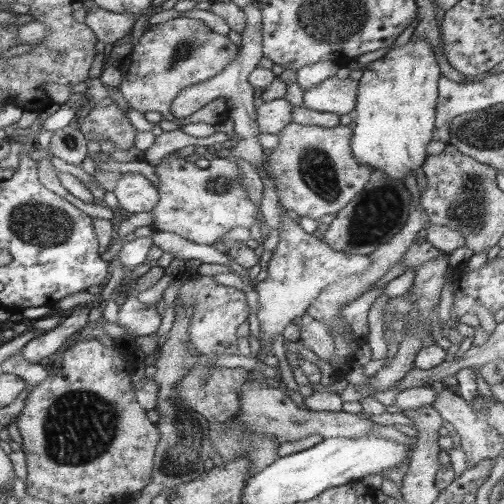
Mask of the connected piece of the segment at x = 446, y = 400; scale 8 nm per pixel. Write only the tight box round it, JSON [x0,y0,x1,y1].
[431,392,503,470]

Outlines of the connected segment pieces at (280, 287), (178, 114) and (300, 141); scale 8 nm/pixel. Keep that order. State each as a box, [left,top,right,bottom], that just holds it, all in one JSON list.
[[255,214,371,350],[171,4,263,168],[265,122,383,222]]

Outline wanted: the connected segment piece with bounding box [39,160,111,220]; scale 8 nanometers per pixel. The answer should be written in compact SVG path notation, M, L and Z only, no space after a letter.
M39 160L39 180L41 180L41 184L43 184L47 190L55 192L57 196L63 196L63 198L69 200L71 204L75 204L75 208L83 210L83 212L89 214L91 218L101 218L101 220L109 220L109 218L111 218L111 212L109 212L107 206L99 206L99 204L95 204L95 202L83 202L83 200L79 200L77 196L73 196L73 194L59 182L57 170L51 166L51 160Z

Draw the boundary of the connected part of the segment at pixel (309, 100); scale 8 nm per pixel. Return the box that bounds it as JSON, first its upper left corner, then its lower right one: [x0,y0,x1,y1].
[303,76,357,114]

